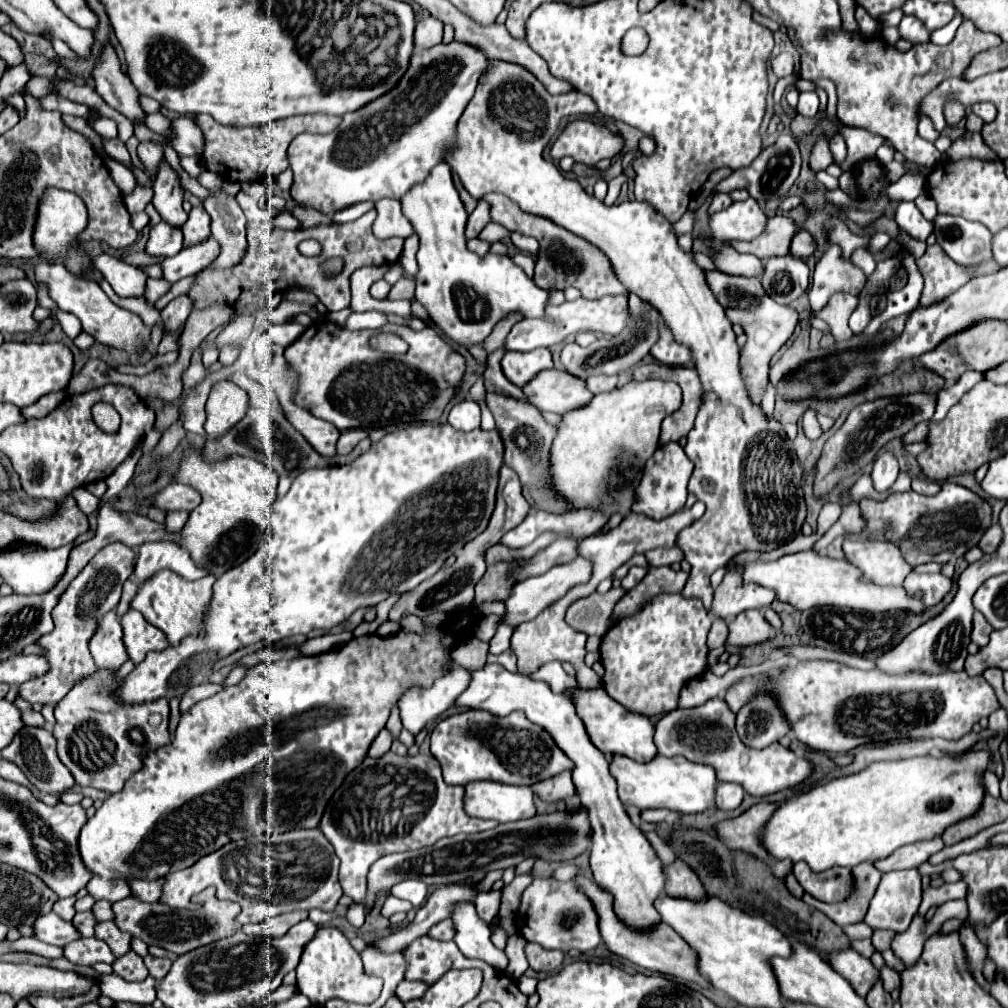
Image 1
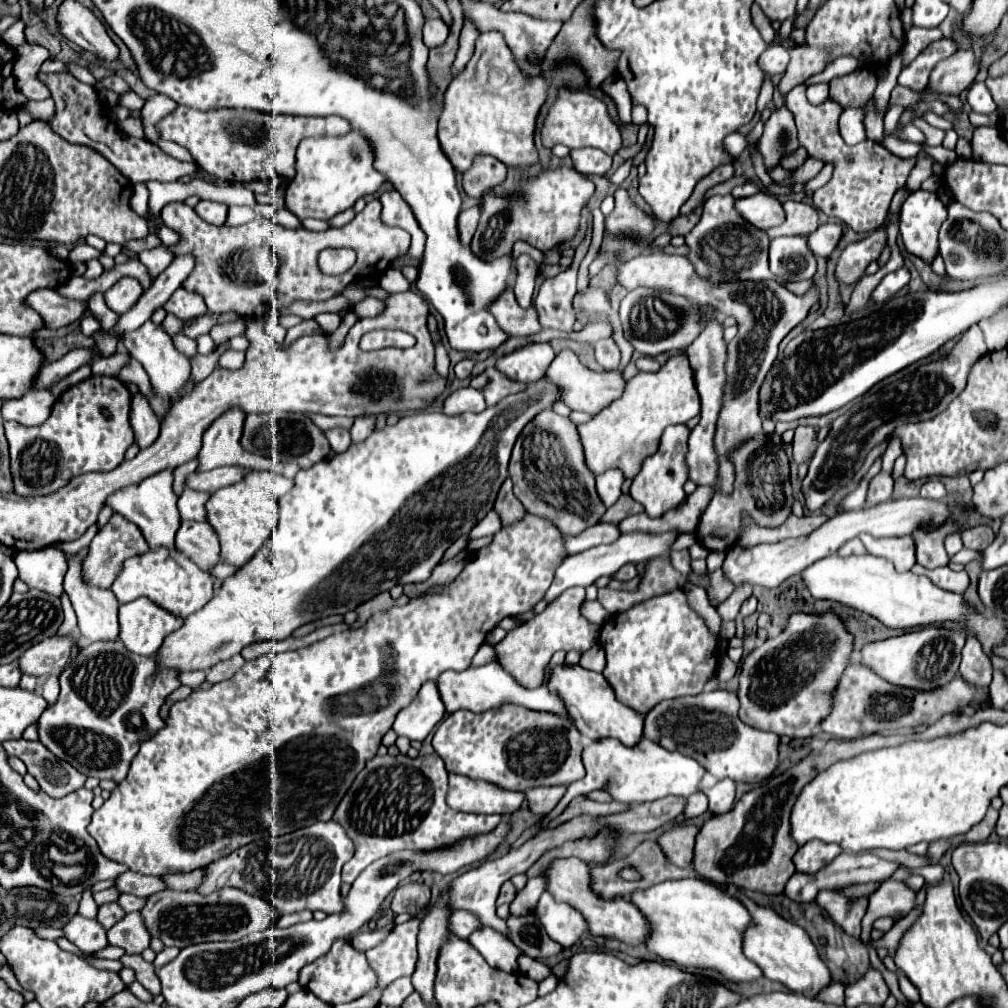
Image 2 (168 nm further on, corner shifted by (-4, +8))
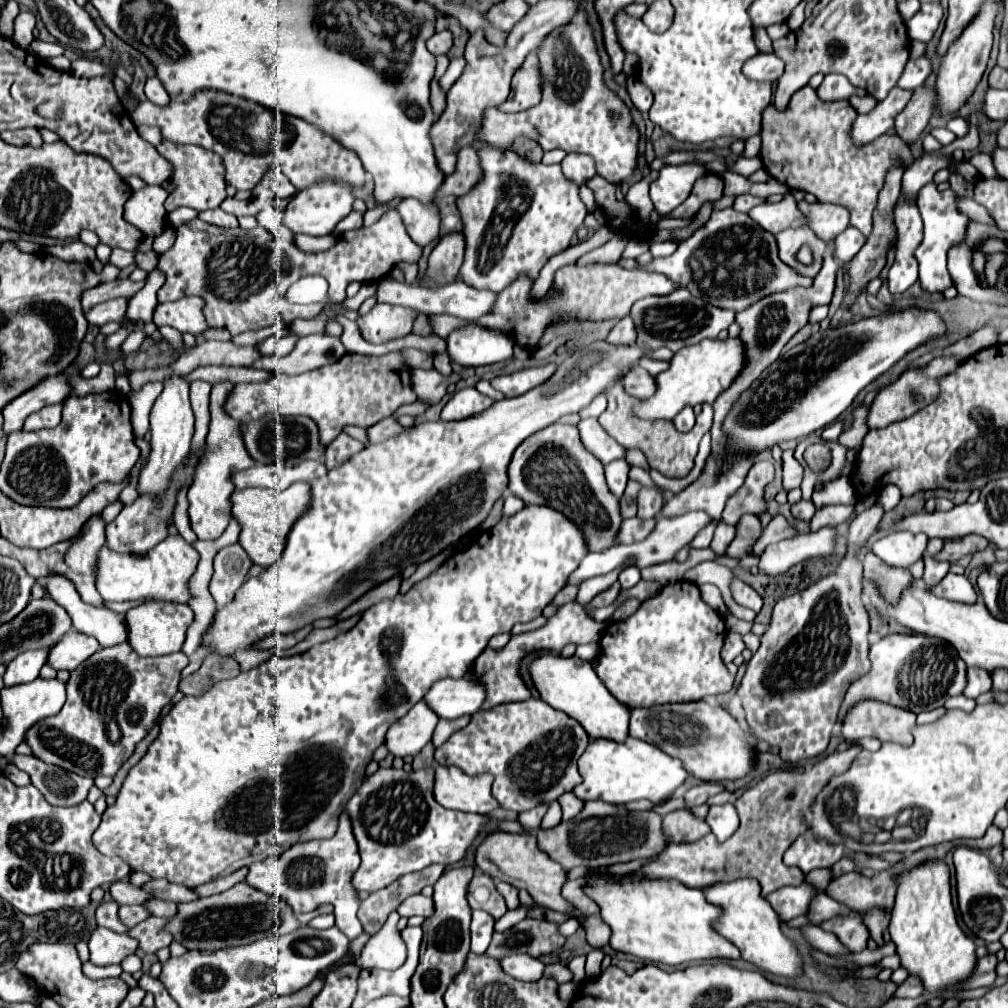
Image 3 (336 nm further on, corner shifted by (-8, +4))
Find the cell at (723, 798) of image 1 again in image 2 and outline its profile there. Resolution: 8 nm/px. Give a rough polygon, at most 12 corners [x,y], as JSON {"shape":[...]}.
{"shape":[[722,779],[704,791],[708,811],[724,815],[734,803],[734,781]]}

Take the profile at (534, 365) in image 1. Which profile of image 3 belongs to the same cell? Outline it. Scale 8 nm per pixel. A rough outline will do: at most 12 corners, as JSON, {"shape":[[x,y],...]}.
{"shape":[[556,363],[528,367],[490,383],[506,397],[518,397],[554,375]]}

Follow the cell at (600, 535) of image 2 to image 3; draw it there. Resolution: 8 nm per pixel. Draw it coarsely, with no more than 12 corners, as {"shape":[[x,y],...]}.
{"shape":[[624,519],[616,543],[644,539],[656,519]]}

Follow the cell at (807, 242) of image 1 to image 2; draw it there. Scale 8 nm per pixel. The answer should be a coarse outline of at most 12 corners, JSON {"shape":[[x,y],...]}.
{"shape":[[820,225],[808,235],[816,257],[828,257],[844,233],[842,225]]}

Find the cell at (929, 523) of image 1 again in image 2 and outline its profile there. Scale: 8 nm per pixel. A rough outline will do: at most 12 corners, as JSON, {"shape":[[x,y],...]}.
{"shape":[[950,519],[940,529],[916,531],[916,559],[926,569],[944,567],[950,557],[944,537],[958,533]]}

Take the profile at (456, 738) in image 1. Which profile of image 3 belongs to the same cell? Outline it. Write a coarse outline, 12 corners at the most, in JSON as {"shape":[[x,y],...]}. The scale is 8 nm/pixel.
{"shape":[[542,699],[472,715],[440,765],[494,775],[504,809],[580,783],[588,733]]}

